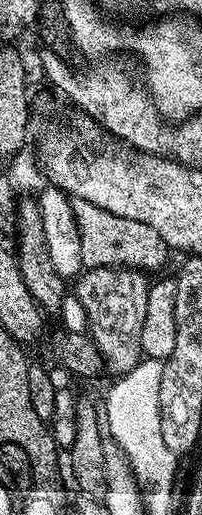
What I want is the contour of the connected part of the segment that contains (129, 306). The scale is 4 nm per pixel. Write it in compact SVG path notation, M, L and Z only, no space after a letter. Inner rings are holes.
M103 265L97 269L85 268L75 278L74 284L74 295L80 300L82 307L86 307L87 332L105 361L106 369L109 369L112 375L130 372L142 359L140 336L142 322L146 319L149 274L139 269Z

